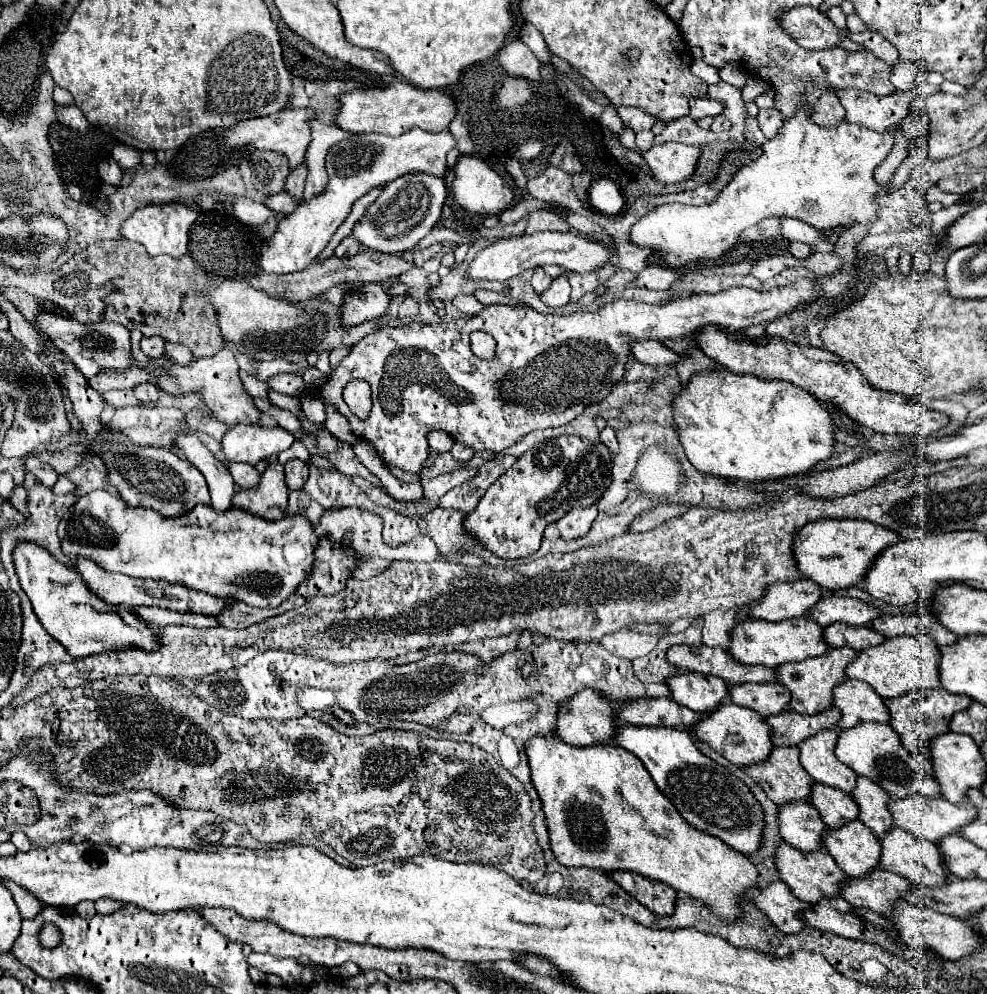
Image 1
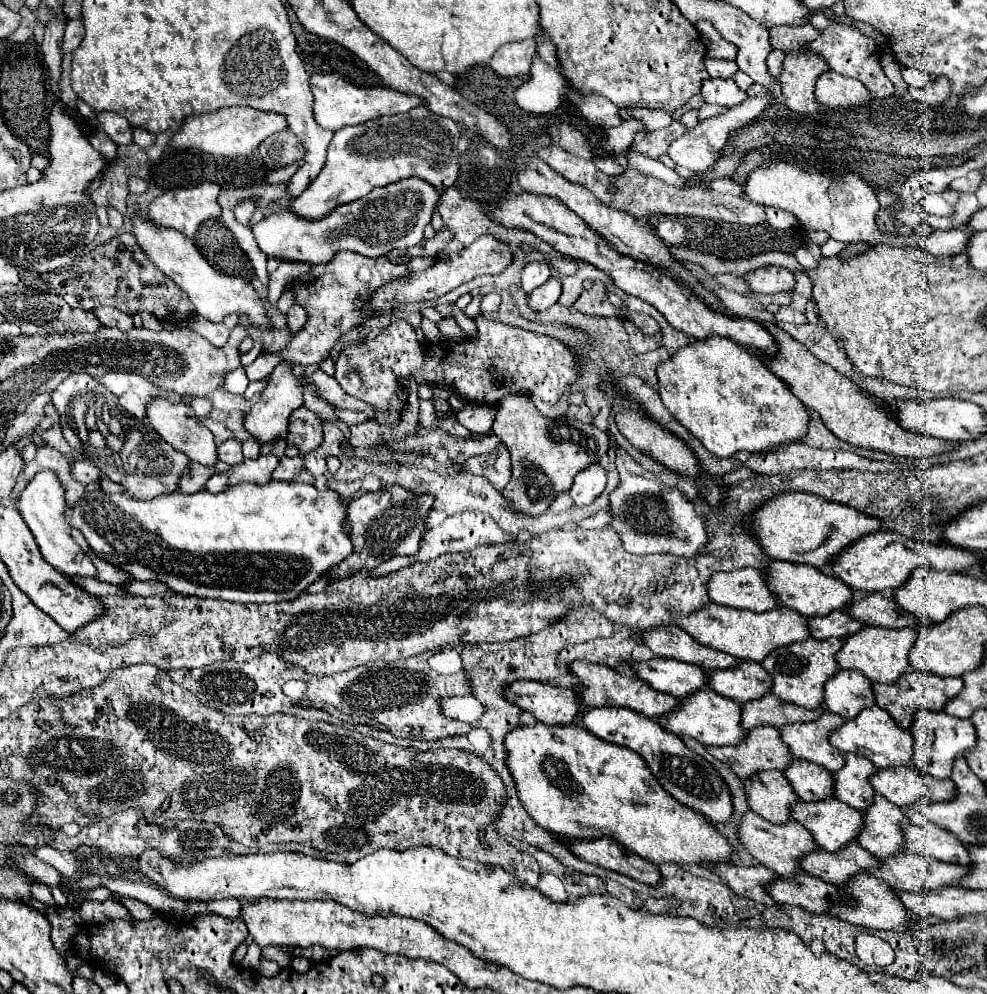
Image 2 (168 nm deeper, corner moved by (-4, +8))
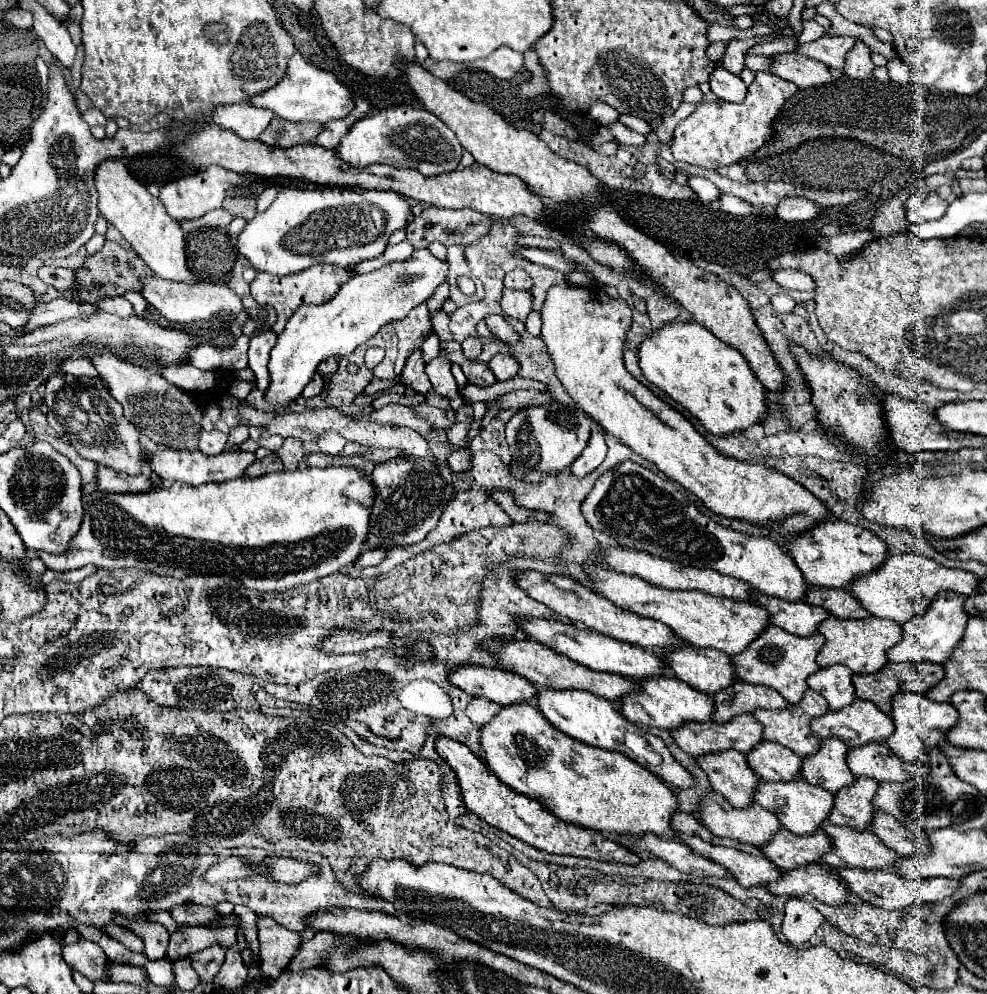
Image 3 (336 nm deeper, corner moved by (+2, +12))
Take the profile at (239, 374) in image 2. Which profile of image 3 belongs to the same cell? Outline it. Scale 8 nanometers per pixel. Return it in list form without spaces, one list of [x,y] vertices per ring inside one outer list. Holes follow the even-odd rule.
[[[183,366],[183,368],[165,368],[163,378],[167,378],[171,384],[181,386],[189,392],[199,392],[199,390],[209,390],[217,384],[215,372],[209,370],[199,370],[195,366]]]

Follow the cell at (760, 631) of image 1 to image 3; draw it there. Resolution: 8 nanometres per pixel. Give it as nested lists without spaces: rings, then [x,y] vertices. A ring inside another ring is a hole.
[[[591,568],[591,578],[591,586],[613,604],[619,604],[621,608],[631,608],[641,616],[649,616],[667,624],[675,630],[677,636],[697,648],[715,648],[735,656],[741,654],[743,648],[747,648],[753,640],[757,640],[767,626],[773,624],[767,608],[761,604],[753,604],[751,600],[735,602],[731,598],[709,596],[699,590],[667,590],[647,584],[637,576],[627,576],[619,572],[595,572],[595,568]]]

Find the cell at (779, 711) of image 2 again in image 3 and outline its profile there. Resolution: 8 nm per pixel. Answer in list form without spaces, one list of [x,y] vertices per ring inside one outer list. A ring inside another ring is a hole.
[[[737,680],[731,688],[725,688],[723,692],[717,692],[715,696],[715,722],[729,722],[735,716],[751,714],[757,708],[767,710],[783,710],[791,704],[775,690],[767,686],[755,686],[749,682]]]

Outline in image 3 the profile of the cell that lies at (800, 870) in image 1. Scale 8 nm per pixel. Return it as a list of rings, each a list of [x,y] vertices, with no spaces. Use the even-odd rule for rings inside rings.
[[[711,794],[711,796],[705,798],[705,804],[701,808],[701,818],[703,818],[703,824],[707,826],[707,830],[711,830],[715,836],[719,836],[719,838],[721,836],[727,836],[731,840],[739,840],[739,842],[751,844],[755,848],[765,846],[775,836],[775,832],[779,832],[783,828],[783,824],[779,822],[779,818],[773,812],[761,808],[759,804],[753,804],[751,808],[739,810],[739,808],[733,808],[719,794]]]

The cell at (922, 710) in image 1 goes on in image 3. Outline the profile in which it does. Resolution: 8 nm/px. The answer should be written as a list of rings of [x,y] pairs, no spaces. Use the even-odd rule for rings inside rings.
[[[889,662],[883,670],[875,672],[875,674],[855,674],[853,676],[853,686],[855,686],[855,694],[857,698],[869,700],[873,704],[877,704],[887,716],[891,716],[891,700],[895,694],[899,692],[917,692],[917,694],[927,694],[933,686],[937,686],[945,676],[945,668],[941,664],[927,664],[927,662]]]

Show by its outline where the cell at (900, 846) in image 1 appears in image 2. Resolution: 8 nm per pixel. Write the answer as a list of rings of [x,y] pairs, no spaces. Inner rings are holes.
[[[875,794],[873,804],[865,808],[863,828],[855,840],[861,848],[879,858],[903,852],[903,820],[907,818],[897,804],[885,800],[881,794]]]

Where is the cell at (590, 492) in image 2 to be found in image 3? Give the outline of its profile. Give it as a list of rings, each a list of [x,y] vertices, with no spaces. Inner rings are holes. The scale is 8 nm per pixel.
[[[593,432],[587,448],[583,450],[583,454],[571,464],[571,474],[575,478],[589,476],[605,460],[605,454],[607,454],[607,444],[603,440],[603,434]]]

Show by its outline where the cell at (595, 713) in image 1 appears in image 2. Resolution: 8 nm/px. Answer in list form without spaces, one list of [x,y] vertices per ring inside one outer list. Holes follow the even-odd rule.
[[[517,680],[507,684],[503,694],[509,702],[521,710],[529,710],[539,722],[545,724],[571,724],[581,712],[581,702],[571,688]]]

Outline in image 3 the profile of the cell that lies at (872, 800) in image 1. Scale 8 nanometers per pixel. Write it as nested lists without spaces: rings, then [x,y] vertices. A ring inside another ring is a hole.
[[[823,740],[821,748],[815,756],[803,758],[801,776],[823,790],[837,794],[841,788],[849,788],[855,782],[847,766],[847,752],[849,748],[841,740]]]

